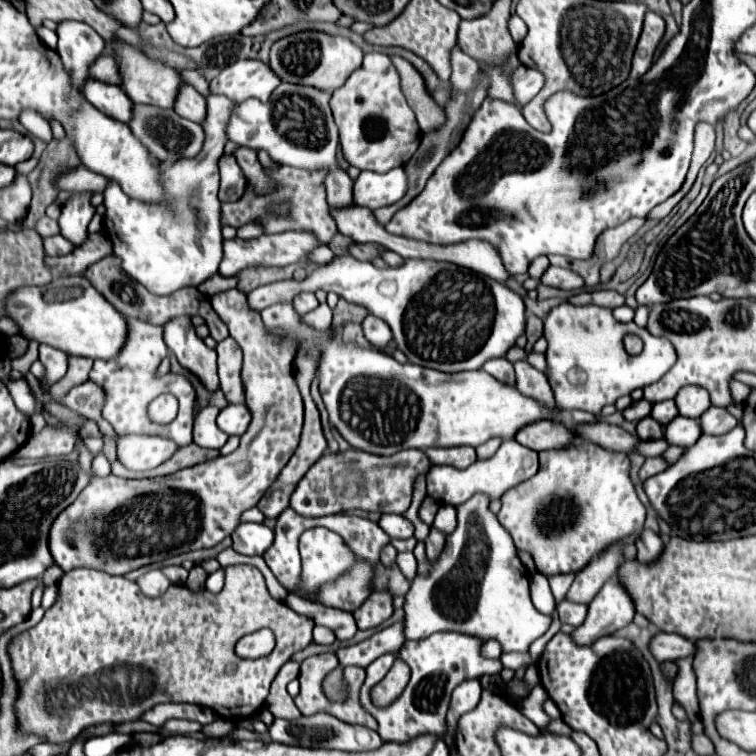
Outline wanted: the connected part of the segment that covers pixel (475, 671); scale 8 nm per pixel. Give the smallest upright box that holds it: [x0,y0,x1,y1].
[361,632,503,742]

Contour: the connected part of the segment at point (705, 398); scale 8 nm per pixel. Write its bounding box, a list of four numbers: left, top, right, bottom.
[675,386,711,418]

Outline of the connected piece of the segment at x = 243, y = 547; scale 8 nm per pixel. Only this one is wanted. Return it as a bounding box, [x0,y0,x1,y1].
[231,524,273,556]

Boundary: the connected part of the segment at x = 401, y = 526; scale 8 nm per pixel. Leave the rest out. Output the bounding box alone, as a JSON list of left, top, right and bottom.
[379,514,413,538]

